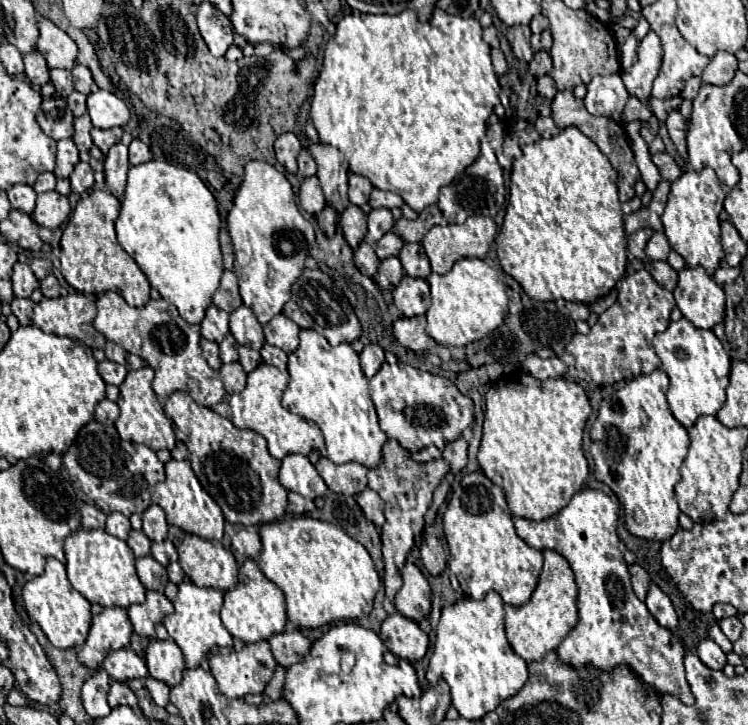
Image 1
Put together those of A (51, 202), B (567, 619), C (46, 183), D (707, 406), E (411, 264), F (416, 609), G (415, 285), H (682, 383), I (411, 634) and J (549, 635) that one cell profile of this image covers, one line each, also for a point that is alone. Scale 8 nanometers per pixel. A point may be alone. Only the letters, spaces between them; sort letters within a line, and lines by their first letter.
A
B J
C
D H
E
F
G
I

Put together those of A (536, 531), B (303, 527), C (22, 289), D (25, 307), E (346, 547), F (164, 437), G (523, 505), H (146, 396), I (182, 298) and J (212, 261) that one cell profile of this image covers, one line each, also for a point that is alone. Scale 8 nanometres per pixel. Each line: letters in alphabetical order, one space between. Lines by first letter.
A
B E
C
D
F H
G
I J

